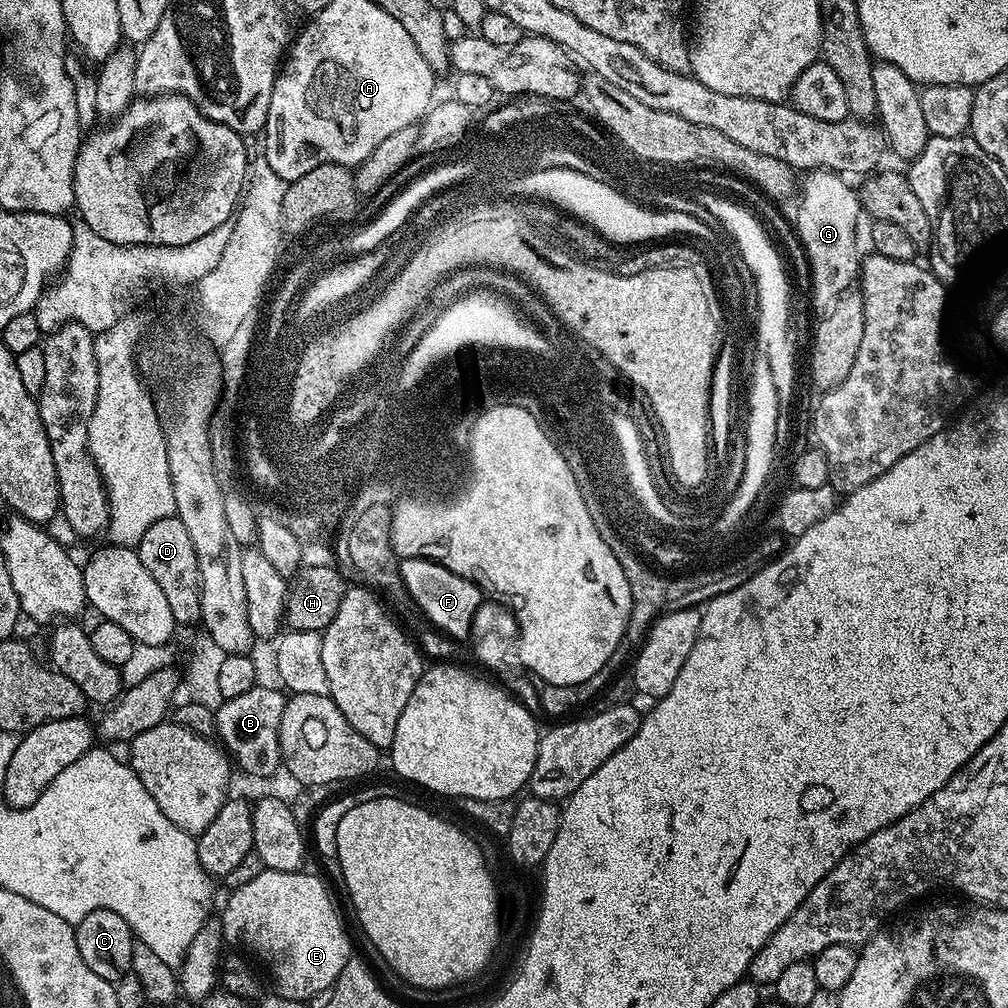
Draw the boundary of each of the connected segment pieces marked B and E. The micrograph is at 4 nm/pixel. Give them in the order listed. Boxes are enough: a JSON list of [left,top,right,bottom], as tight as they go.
[[215,686,286,776],[219,868,353,1000]]

